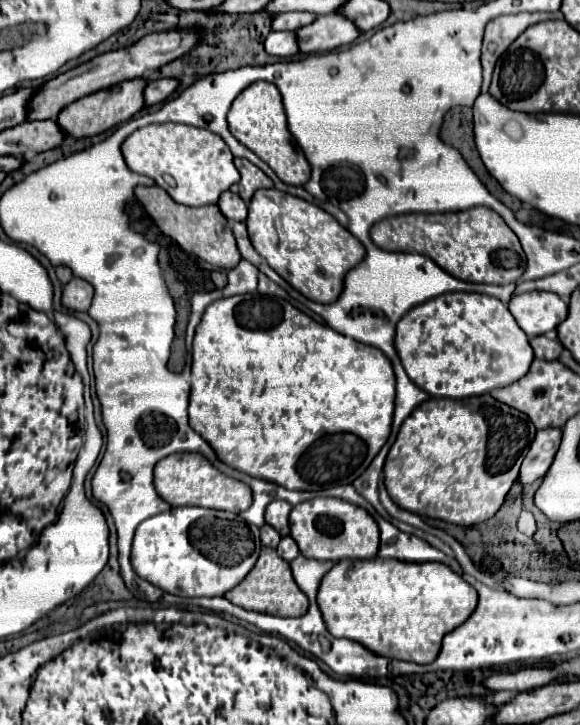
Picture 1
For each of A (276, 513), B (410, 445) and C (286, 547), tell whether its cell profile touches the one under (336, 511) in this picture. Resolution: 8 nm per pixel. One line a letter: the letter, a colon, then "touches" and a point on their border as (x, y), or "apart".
A: touches (288, 520)
B: apart
C: touches (295, 542)

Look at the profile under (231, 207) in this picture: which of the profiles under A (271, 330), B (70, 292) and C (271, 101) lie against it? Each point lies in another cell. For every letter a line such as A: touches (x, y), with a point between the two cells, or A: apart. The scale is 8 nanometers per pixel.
A: apart
B: apart
C: apart

